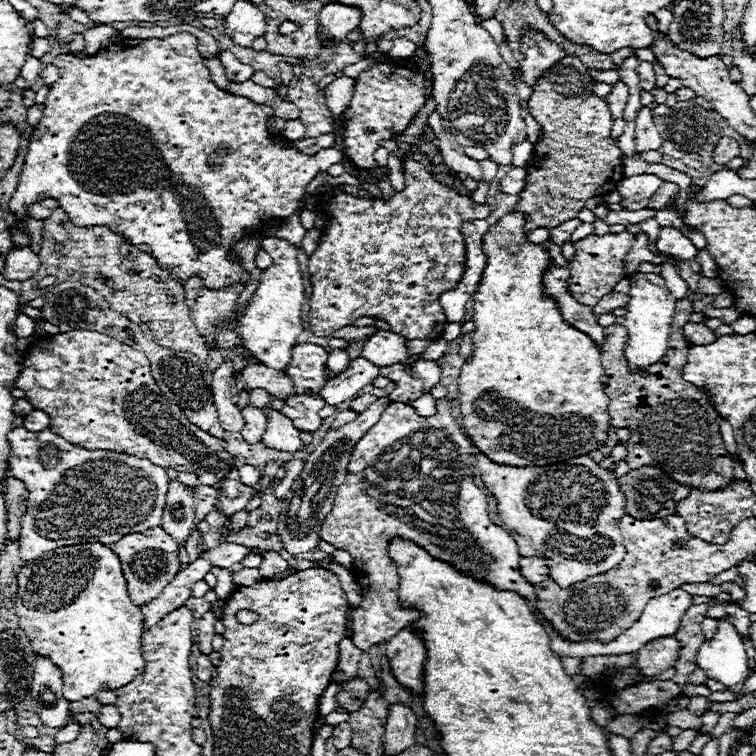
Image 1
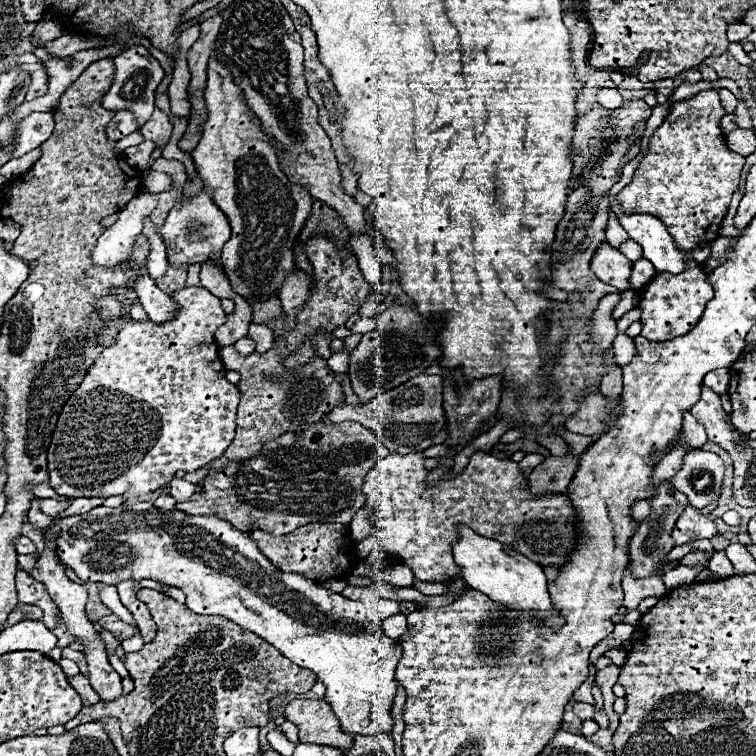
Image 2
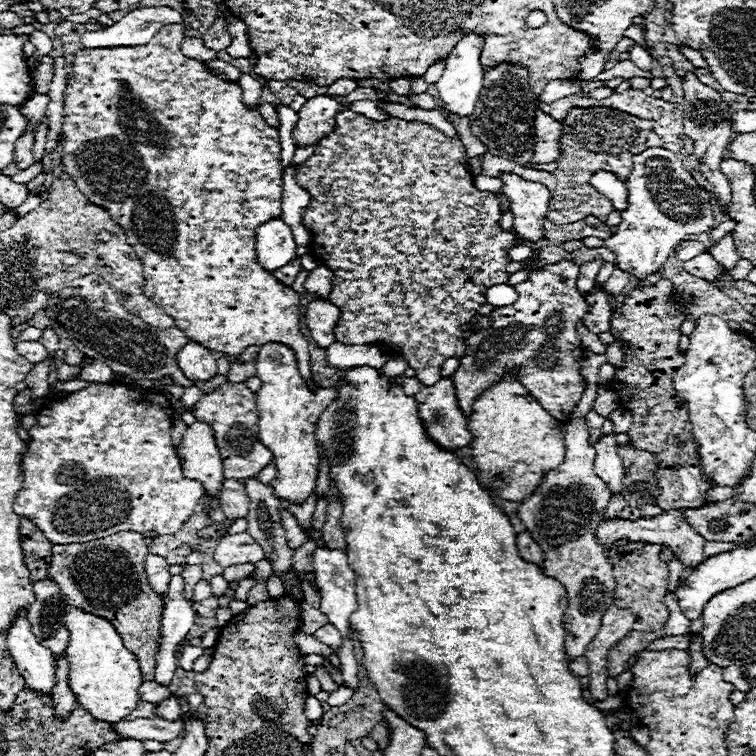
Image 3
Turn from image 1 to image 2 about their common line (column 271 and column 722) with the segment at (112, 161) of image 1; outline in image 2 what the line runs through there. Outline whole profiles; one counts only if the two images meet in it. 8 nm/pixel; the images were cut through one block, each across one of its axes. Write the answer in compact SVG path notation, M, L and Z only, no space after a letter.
M704 90L692 98L678 100L670 106L664 122L654 130L648 150L640 160L634 178L626 184L618 194L618 204L622 214L652 214L662 220L674 238L680 252L690 254L702 244L710 244L720 238L720 224L728 212L730 198L738 190L740 172L744 166L744 156L734 154L726 146L726 138L720 130L720 120L724 116L724 108L720 106L718 90Z

